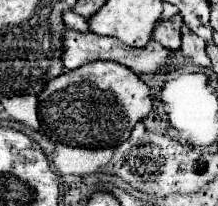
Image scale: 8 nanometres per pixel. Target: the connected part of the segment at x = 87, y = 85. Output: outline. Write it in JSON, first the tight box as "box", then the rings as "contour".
{"box":[41,61,153,149],"contour":[[[95,61],[55,77],[41,93],[41,131],[57,145],[100,149],[123,143],[133,125],[153,110],[151,89],[127,67],[113,61]]]}

